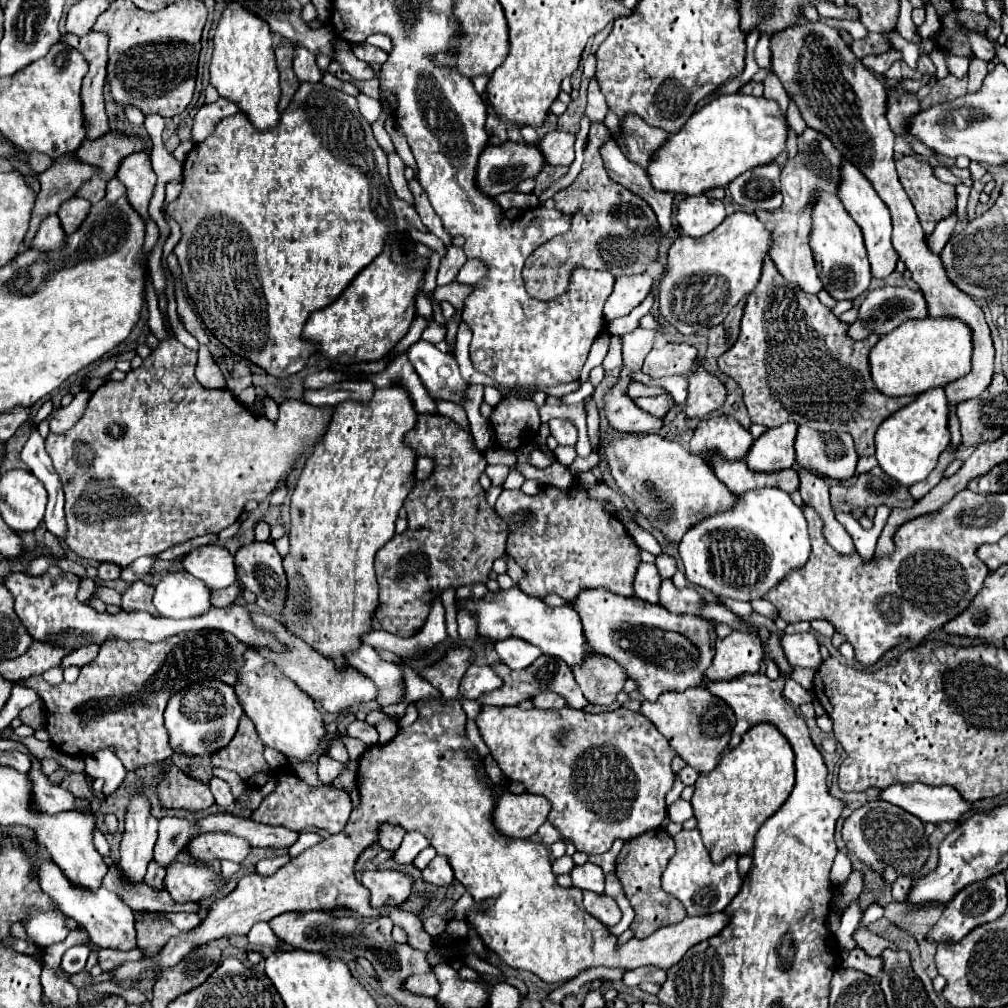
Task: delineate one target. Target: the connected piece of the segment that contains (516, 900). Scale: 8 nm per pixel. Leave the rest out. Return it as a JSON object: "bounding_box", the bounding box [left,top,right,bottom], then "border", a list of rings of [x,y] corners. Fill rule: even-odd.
{"bounding_box":[113,699,729,983],"border":[[[421,699],[415,707],[419,717],[411,727],[401,729],[397,737],[383,745],[377,743],[367,747],[359,757],[357,789],[361,803],[351,811],[349,823],[341,833],[323,837],[317,845],[293,857],[271,877],[257,873],[243,877],[233,893],[211,905],[199,931],[187,931],[181,933],[181,937],[169,939],[153,959],[141,959],[117,967],[113,971],[115,981],[139,979],[139,975],[151,967],[171,967],[199,945],[223,935],[247,935],[253,923],[269,921],[287,911],[333,911],[345,907],[357,911],[365,919],[387,915],[407,933],[409,945],[429,952],[433,947],[432,937],[424,930],[422,921],[397,907],[379,911],[371,909],[369,890],[355,878],[355,863],[367,847],[377,843],[381,823],[399,825],[405,831],[421,831],[431,847],[449,859],[455,879],[475,899],[465,915],[483,943],[509,967],[531,967],[531,971],[547,983],[569,981],[581,971],[597,965],[623,969],[653,965],[659,969],[671,969],[681,961],[687,949],[719,935],[729,923],[727,913],[687,917],[677,925],[661,927],[645,939],[631,939],[617,947],[617,937],[579,905],[581,891],[565,889],[557,883],[557,877],[551,871],[549,851],[541,843],[505,837],[493,825],[495,795],[491,785],[485,781],[479,783],[477,765],[483,761],[475,745],[467,739],[467,715],[461,701],[441,699],[441,705],[425,705],[425,699]],[[485,899],[493,899],[493,905],[479,911],[481,901]]]}

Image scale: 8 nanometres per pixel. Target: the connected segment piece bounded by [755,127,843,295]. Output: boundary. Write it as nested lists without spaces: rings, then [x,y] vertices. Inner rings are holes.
[[[805,129],[797,137],[797,155],[787,159],[785,167],[781,169],[781,193],[783,205],[773,211],[759,209],[755,215],[765,223],[767,231],[771,233],[771,249],[769,255],[775,261],[779,273],[787,279],[797,283],[807,293],[819,293],[823,283],[815,269],[815,259],[809,247],[809,233],[811,233],[811,207],[817,201],[821,191],[837,193],[841,183],[841,161],[843,155],[833,147],[831,139],[815,129]]]

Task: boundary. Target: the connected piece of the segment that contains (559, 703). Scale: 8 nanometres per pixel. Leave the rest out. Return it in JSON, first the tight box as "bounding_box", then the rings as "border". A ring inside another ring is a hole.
{"bounding_box":[533,691,565,709],"border":[[[547,691],[547,693],[541,693],[533,699],[535,707],[537,709],[561,709],[565,707],[565,699],[553,691]]]}

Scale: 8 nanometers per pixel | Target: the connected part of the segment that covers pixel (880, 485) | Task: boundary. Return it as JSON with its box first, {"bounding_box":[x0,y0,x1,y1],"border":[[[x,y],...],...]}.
{"bounding_box":[831,467,901,511],"border":[[[881,467],[861,473],[851,487],[831,485],[831,505],[839,511],[863,511],[867,507],[901,507],[901,485],[887,477]]]}

